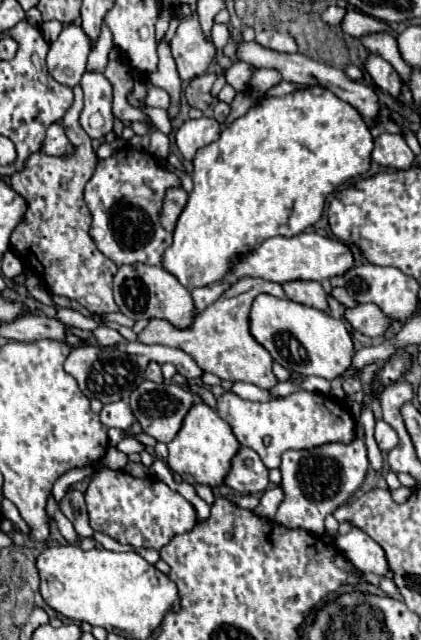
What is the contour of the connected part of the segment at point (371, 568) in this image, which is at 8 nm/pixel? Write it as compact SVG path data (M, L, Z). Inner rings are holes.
M352 527L350 533L336 537L336 547L364 573L384 575L388 571L388 559L384 549L364 531Z

